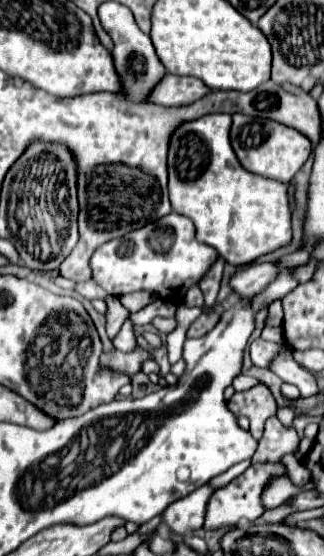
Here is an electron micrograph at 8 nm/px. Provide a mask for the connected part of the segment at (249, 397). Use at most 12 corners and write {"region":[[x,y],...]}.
{"region":[[263,384],[233,393],[227,407],[247,417],[251,435],[261,439],[265,421],[277,411]]}

